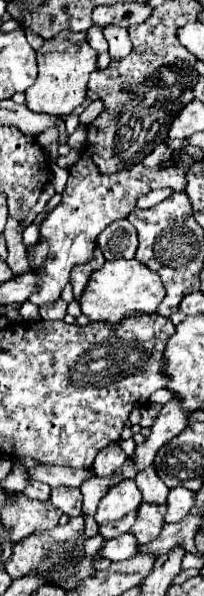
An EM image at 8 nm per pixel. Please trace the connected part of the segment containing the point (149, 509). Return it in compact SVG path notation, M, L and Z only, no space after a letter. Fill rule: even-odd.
M141 502L141 506L137 508L137 520L129 530L137 538L137 544L147 544L159 536L163 528L161 522L163 514L165 514L165 506Z

